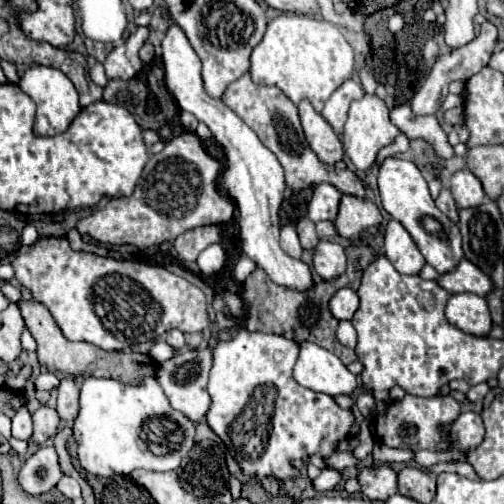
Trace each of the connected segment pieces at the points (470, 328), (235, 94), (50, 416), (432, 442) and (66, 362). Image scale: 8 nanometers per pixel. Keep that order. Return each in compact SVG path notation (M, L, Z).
M475 293L451 295L445 307L445 317L463 333L475 337L487 337L493 327L487 301Z
M245 73L241 79L237 79L235 83L231 83L225 91L223 103L235 111L261 139L261 143L265 147L269 147L277 159L281 161L283 169L285 169L285 181L291 189L299 191L303 187L313 187L319 183L331 183L335 185L343 195L355 195L359 199L363 199L367 195L363 181L357 177L355 171L351 169L335 169L331 165L325 165L317 159L317 155L311 151L309 143L305 141L299 117L297 117L297 107L283 95L281 89L277 87L263 87L263 85L255 85L251 81L251 75Z
M41 405L33 413L33 439L35 439L35 443L45 443L49 437L53 437L57 433L59 421L61 421L59 413L55 413L53 407Z
M405 395L401 401L393 401L387 409L387 415L383 419L375 419L377 439L389 447L399 449L441 449L441 433L437 425L449 425L459 415L459 403L453 397L415 397Z
M21 301L19 303L21 315L25 319L27 329L31 331L31 335L37 341L37 355L39 355L39 363L45 365L51 373L59 375L59 377L73 377L73 379L83 379L83 377L111 377L117 381L123 381L127 385L133 385L135 381L147 377L147 375L155 375L157 365L155 361L151 361L149 355L143 353L135 353L135 351L103 351L91 343L73 343L67 341L59 329L59 325L55 325L55 319L51 317L49 309L37 301Z

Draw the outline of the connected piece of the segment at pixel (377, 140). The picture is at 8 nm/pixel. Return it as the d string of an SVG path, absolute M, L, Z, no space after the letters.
M365 95L363 99L351 103L349 117L347 117L347 123L345 123L343 147L345 147L347 157L353 161L353 165L363 173L363 171L367 171L371 165L375 165L377 153L379 153L383 147L391 145L399 133L401 133L401 131L399 131L399 129L391 123L391 119L389 119L389 109L387 109L385 101L381 101L377 95Z

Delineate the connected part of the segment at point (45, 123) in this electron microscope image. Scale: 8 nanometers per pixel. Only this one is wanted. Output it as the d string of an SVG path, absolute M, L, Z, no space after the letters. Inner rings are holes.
M47 65L29 67L29 69L23 73L23 77L19 79L17 85L19 85L21 91L27 93L27 95L35 101L35 105L37 105L37 119L35 119L33 133L39 135L39 137L63 133L63 131L69 127L69 123L75 119L75 115L81 111L77 89L75 89L75 85L71 83L71 79L69 79L61 69L47 67Z

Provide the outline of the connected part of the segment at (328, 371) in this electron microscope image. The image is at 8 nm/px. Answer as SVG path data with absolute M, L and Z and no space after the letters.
M315 343L299 345L293 377L301 387L331 397L351 395L357 387L357 377L339 361L339 357Z

